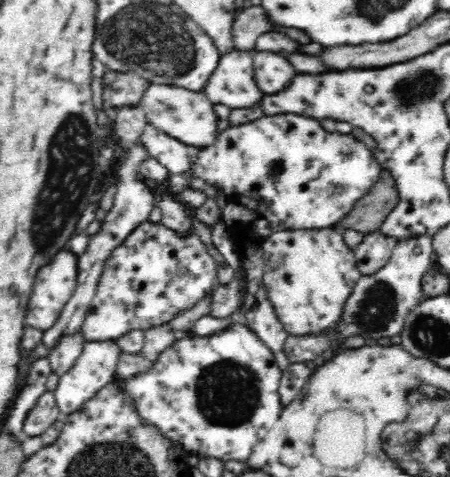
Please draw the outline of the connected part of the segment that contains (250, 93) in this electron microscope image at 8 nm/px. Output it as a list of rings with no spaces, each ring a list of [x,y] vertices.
[[[235,49],[222,55],[219,68],[207,81],[204,93],[212,104],[236,108],[253,108],[263,100],[263,92],[253,78],[253,55]]]

